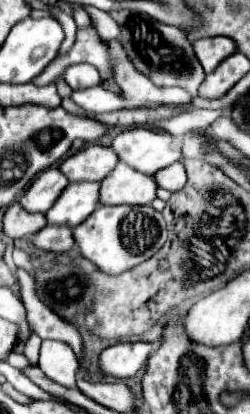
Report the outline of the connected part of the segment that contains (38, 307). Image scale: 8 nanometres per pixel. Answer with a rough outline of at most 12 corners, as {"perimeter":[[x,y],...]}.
{"perimeter":[[16,275],[30,330],[42,340],[72,346],[84,366],[76,324],[58,316],[38,296],[32,276]]}

